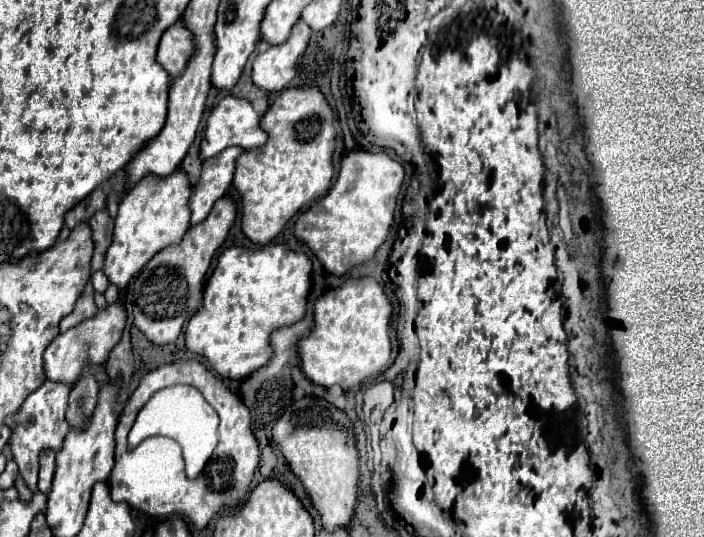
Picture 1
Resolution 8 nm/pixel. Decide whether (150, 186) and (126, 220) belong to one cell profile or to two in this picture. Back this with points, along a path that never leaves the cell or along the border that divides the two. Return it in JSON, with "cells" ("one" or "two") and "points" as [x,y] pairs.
{"cells":"one","points":[[127,205]]}

